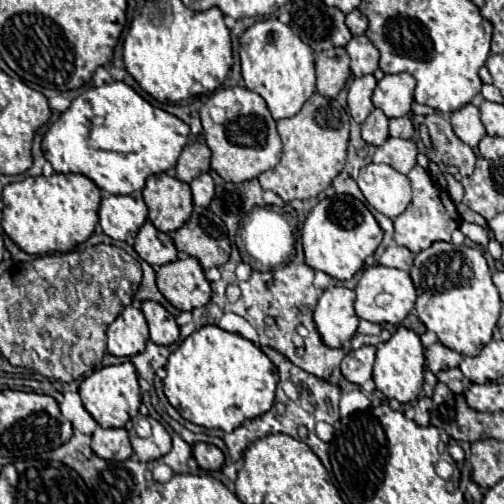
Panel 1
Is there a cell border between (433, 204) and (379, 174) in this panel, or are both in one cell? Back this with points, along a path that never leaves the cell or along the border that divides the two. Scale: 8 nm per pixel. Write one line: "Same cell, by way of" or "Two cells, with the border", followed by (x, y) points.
Two cells, with the border (393, 220), (401, 215), (411, 204), (412, 187), (407, 174)

